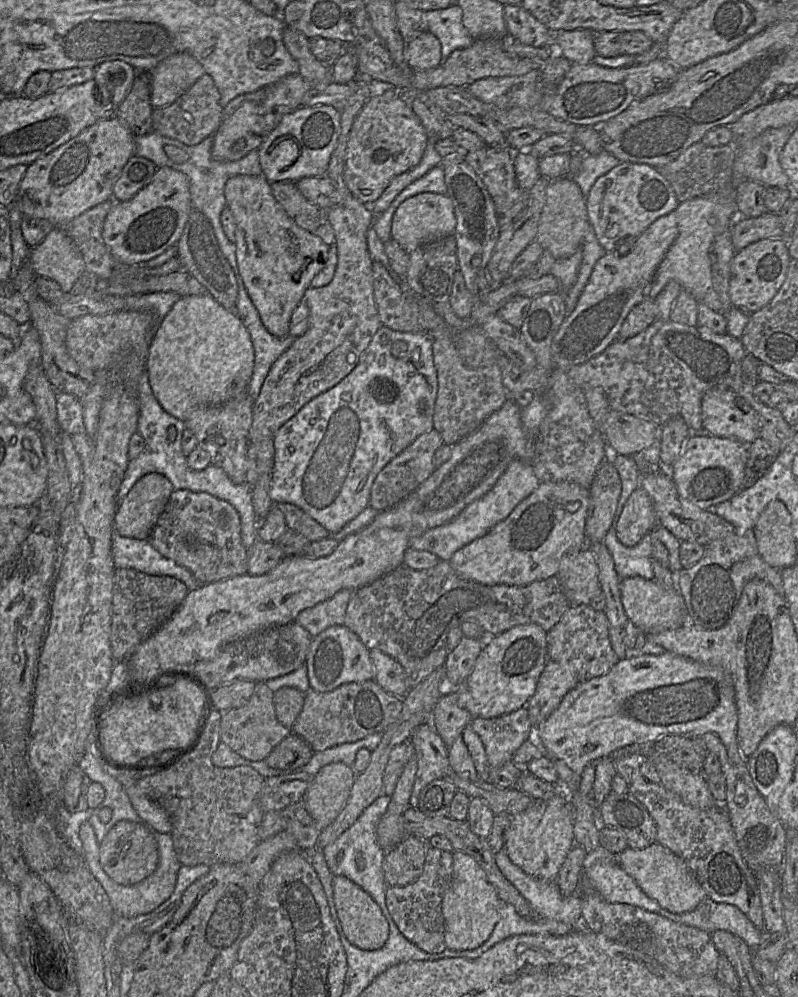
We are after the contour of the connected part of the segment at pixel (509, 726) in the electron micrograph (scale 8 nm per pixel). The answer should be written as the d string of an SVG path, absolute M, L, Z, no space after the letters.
M526 706L494 718L474 717L469 725L484 745L490 769L498 768L506 762L512 761L514 753L528 739L533 727Z

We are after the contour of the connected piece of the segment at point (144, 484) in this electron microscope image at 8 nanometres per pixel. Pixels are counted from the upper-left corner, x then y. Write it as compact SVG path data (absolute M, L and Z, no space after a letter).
M153 472L143 476L119 502L114 532L135 539L148 539L174 491L171 481Z

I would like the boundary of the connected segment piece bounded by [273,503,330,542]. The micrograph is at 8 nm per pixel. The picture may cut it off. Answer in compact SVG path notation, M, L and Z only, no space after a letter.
M289 503L273 507L283 512L288 529L304 535L310 542L329 537L330 532L301 508Z

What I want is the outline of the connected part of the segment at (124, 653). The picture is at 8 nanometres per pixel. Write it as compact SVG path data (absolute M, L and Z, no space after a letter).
M133 568L116 569L110 637L114 659L126 660L141 643L170 619L188 591L185 583L171 576L149 575Z

